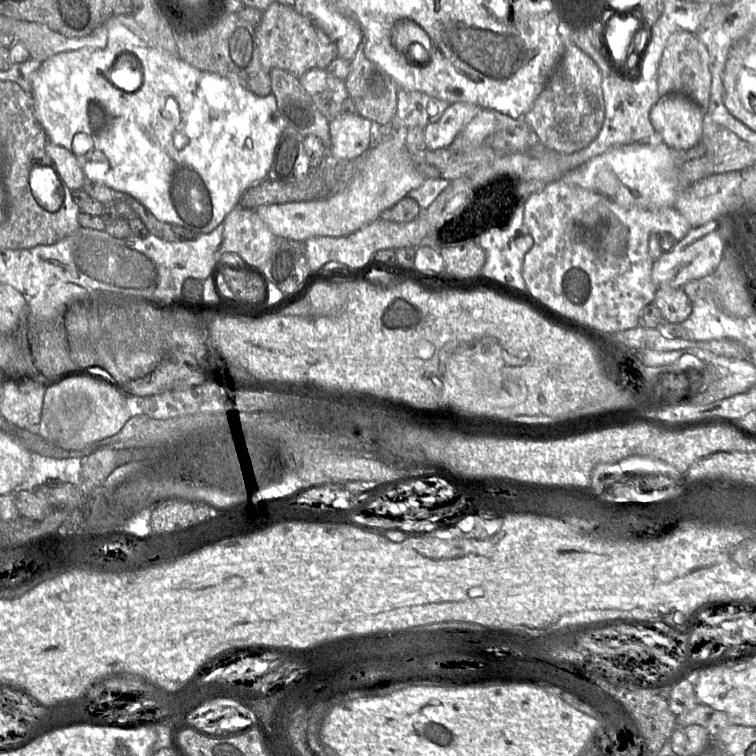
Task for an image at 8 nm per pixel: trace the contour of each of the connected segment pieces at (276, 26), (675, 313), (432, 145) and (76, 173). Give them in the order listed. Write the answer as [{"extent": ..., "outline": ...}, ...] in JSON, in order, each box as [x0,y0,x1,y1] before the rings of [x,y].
[{"extent":[255,1,338,77],"outline":[[[276,1],[263,11],[261,22],[255,27],[258,41],[260,62],[265,71],[273,68],[286,70],[297,77],[301,77],[311,69],[326,69],[338,56],[334,42],[309,19],[304,17],[297,9]]]},{"extent":[654,287,692,324],"outline":[[[658,287],[654,304],[662,312],[664,320],[673,324],[682,323],[692,312],[692,302],[683,288]]]},{"extent":[424,102,481,151],"outline":[[[469,102],[451,103],[438,121],[424,128],[425,149],[435,151],[450,147],[480,110],[481,107]]]},{"extent":[45,142,84,191],"outline":[[[48,142],[45,151],[64,183],[72,191],[82,189],[84,172],[75,156],[66,148]]]}]

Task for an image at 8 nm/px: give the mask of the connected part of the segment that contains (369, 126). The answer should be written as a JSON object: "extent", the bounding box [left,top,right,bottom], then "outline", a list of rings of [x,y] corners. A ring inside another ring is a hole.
{"extent":[328,113,376,160],"outline":[[[341,113],[329,120],[330,146],[328,153],[336,158],[354,160],[375,142],[376,125],[358,113]]]}

